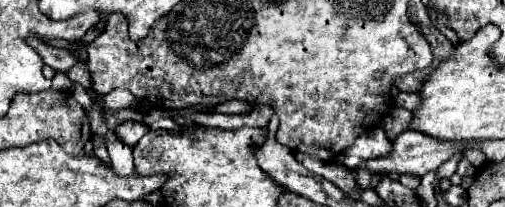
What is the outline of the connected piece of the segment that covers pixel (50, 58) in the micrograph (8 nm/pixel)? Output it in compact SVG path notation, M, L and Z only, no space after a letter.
M35 44L35 48L39 48L39 56L43 56L43 62L57 72L67 72L73 64L77 64L79 58L87 56L87 48L81 48L77 52L71 52L67 48L55 48L49 44Z

